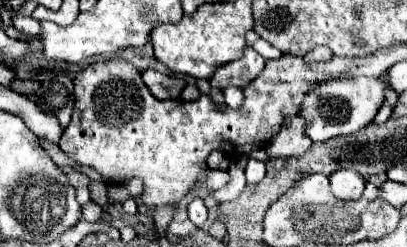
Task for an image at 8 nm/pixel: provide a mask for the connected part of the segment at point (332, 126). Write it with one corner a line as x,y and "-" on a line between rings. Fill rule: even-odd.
335,78
333,82
323,82
315,86
303,102
301,116
307,120
307,134
313,142
323,142
337,136
349,136
357,130
369,126
383,104
385,84
377,78

